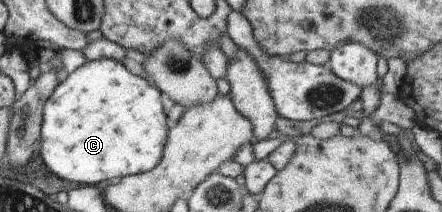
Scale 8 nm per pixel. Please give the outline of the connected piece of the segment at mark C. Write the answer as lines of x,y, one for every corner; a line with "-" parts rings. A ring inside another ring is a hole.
100,58
86,61
57,83
42,108
39,156
58,178
81,185
123,178
152,169
161,160
168,133
159,99
160,90
148,79
131,74
123,63

